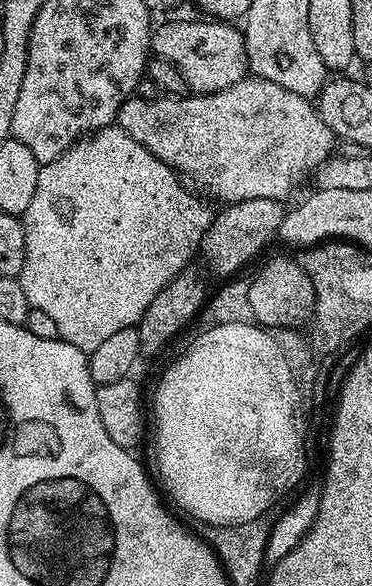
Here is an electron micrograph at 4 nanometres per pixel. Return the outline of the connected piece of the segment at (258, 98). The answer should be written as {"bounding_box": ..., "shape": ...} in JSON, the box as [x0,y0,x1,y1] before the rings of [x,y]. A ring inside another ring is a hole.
{"bounding_box":[115,76,334,204],"shape":[[[249,76],[213,94],[156,96],[153,102],[140,97],[125,100],[118,108],[115,125],[126,132],[126,136],[138,140],[138,144],[162,160],[162,164],[183,175],[189,183],[197,182],[209,199],[217,198],[220,204],[241,202],[247,198],[284,200],[295,186],[302,185],[307,178],[309,181],[316,169],[334,154],[333,132],[326,128],[315,105],[298,96],[298,92],[274,84],[274,80]]]}

